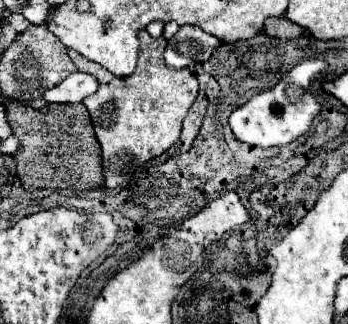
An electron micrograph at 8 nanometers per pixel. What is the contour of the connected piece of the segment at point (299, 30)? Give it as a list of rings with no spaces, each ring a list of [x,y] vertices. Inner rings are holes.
[[[273,17],[265,21],[265,33],[279,39],[297,39],[303,35],[303,27],[291,23],[287,17]]]

